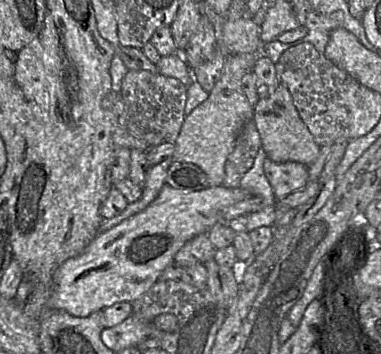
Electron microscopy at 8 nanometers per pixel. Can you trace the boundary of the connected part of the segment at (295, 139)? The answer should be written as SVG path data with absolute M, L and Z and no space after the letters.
M262 53L252 73L257 77L256 87L267 85L269 92L268 97L259 98L254 105L252 118L260 134L265 154L277 163L298 162L305 166L311 165L319 157L322 147L301 119L289 90L277 76L275 63L265 53Z

